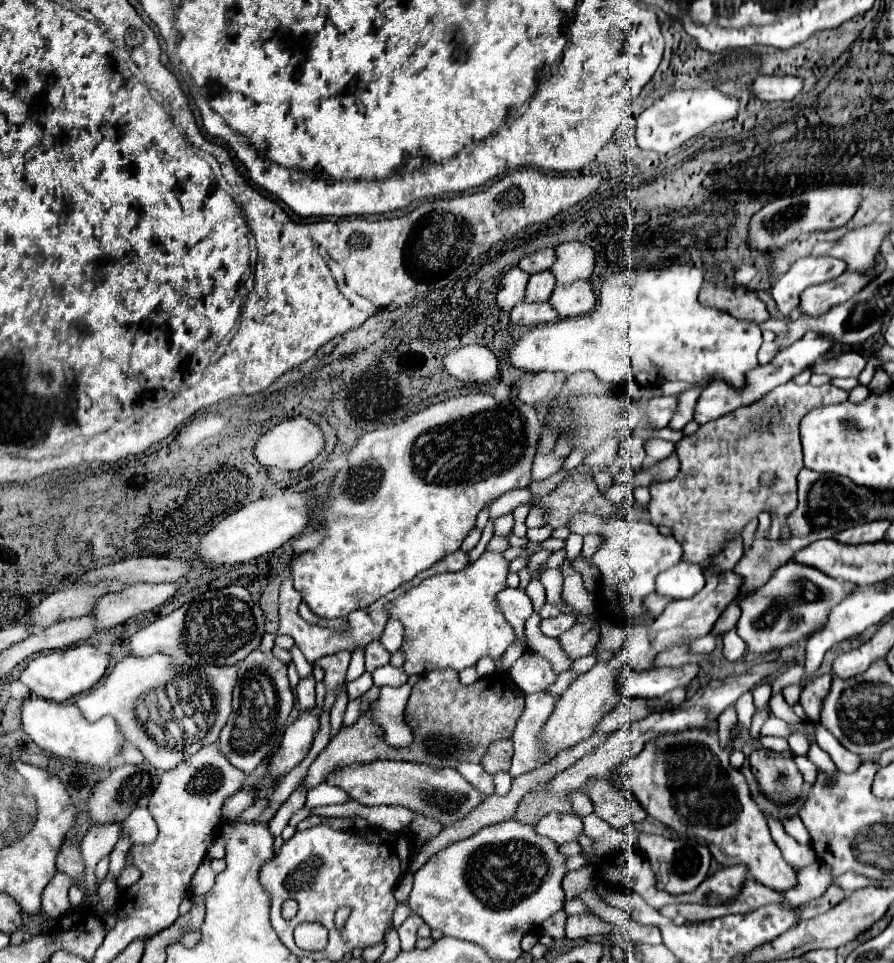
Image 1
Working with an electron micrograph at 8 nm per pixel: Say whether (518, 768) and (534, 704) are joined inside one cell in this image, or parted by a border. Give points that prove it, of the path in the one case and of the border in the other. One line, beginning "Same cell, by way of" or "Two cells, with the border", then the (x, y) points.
Same cell, by way of (524, 768)

